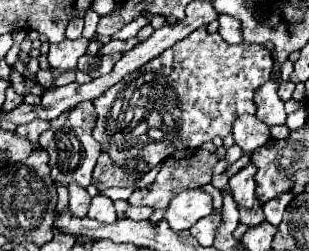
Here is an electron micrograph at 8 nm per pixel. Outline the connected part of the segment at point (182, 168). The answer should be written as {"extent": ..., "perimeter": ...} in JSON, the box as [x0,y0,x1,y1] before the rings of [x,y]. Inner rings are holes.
{"extent":[129,148,219,208],"perimeter":[[[183,148],[173,152],[173,156],[169,156],[163,164],[161,170],[155,178],[153,184],[145,186],[145,188],[137,188],[131,196],[129,196],[129,206],[151,206],[151,208],[167,208],[167,204],[171,202],[171,198],[187,188],[201,188],[205,184],[211,182],[211,168],[219,162],[219,156],[215,152],[207,152],[203,148],[199,148],[195,152],[195,148]]]}

